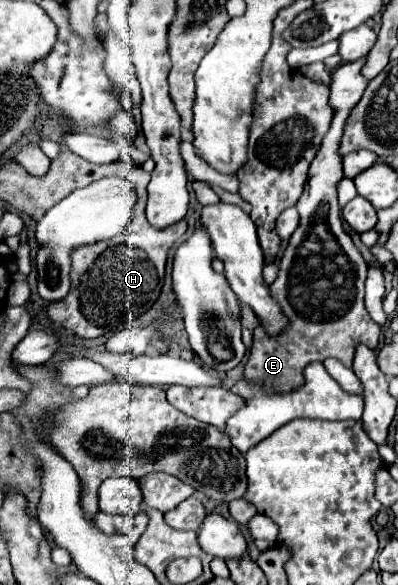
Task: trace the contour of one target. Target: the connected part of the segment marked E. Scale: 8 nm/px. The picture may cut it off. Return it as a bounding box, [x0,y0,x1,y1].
[245,59,381,393]

